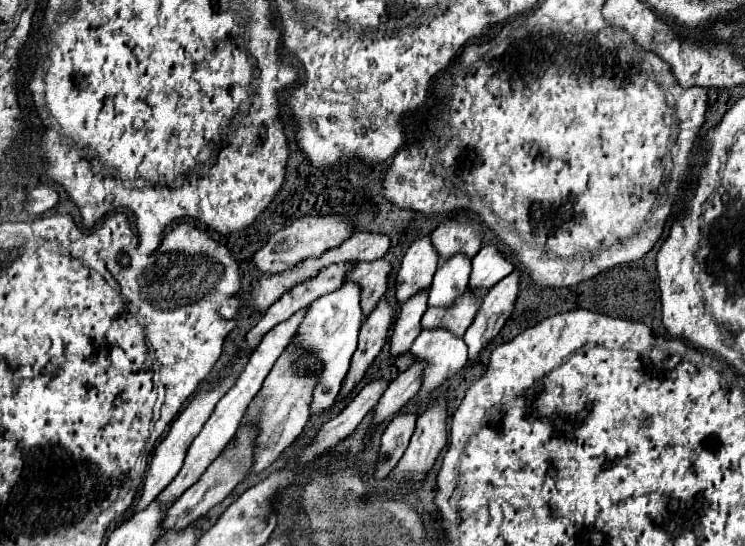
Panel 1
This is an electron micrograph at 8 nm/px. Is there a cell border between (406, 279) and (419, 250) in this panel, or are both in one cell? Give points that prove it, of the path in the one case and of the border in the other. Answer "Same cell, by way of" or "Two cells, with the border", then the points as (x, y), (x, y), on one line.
Same cell, by way of (414, 260)

